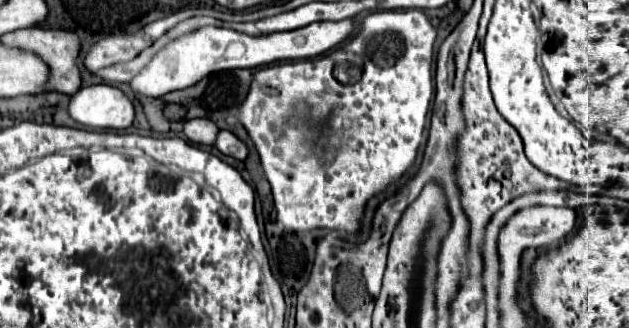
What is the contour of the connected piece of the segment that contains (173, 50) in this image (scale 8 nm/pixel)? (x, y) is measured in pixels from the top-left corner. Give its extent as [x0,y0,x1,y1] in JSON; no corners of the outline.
[130,18,354,98]

